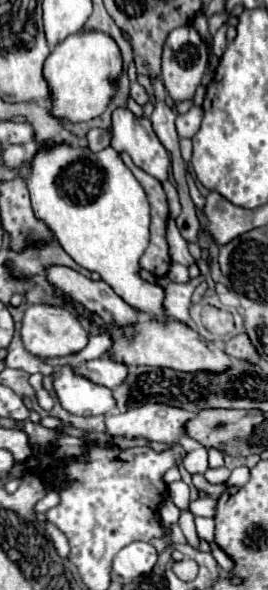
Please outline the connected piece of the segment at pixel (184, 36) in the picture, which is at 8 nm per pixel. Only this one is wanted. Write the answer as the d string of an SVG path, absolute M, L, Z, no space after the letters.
M192 25L178 27L168 35L166 45L164 45L164 55L162 55L162 81L176 103L182 103L194 97L196 87L202 83L207 61L206 45Z

